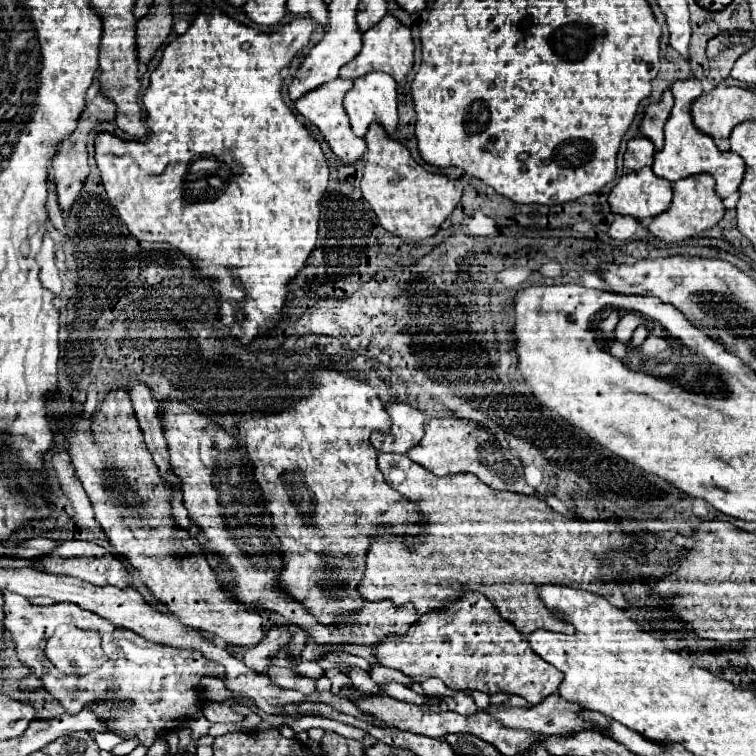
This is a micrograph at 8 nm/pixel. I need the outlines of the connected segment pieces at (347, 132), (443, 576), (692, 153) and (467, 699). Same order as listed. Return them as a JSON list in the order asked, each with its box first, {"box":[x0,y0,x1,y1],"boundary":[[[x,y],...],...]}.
[{"box":[295,78,367,166],"boundary":[[[337,78],[337,80],[329,82],[327,86],[321,86],[319,90],[313,90],[313,92],[305,94],[305,96],[299,98],[297,104],[295,104],[297,112],[299,112],[309,124],[313,124],[315,128],[319,128],[321,136],[327,140],[327,144],[329,144],[329,148],[333,150],[333,154],[335,154],[345,166],[353,166],[357,160],[363,158],[363,154],[365,154],[365,150],[367,150],[365,140],[363,140],[363,138],[357,138],[357,136],[353,134],[353,130],[349,128],[349,118],[347,118],[347,114],[345,114],[345,110],[343,110],[343,96],[345,96],[345,92],[349,90],[349,86],[353,86],[351,80],[341,80],[341,78]]]},{"box":[359,452,635,634],"boundary":[[[383,452],[378,455],[378,466],[382,472],[389,470],[385,472],[385,480],[389,482],[389,486],[393,486],[397,492],[401,492],[405,498],[421,508],[421,514],[425,516],[425,526],[419,538],[383,536],[383,540],[379,538],[371,546],[371,550],[367,552],[365,578],[359,586],[359,594],[367,600],[391,600],[395,606],[413,602],[417,612],[425,614],[429,610],[445,610],[449,602],[453,602],[461,594],[461,590],[469,590],[469,576],[471,590],[485,594],[485,578],[489,578],[489,600],[523,634],[541,628],[573,634],[573,628],[561,628],[561,618],[541,602],[537,588],[543,584],[605,584],[613,580],[609,554],[631,548],[635,544],[635,536],[625,534],[621,526],[613,520],[601,522],[581,520],[577,516],[563,516],[551,510],[537,496],[521,496],[515,492],[493,490],[473,474],[451,474],[437,478],[405,454]]]},{"box":[653,78,745,198],"boundary":[[[689,78],[689,80],[681,80],[675,82],[671,86],[673,98],[675,98],[675,106],[671,110],[669,122],[665,124],[665,148],[661,152],[655,154],[655,164],[653,164],[653,172],[659,178],[665,178],[669,182],[677,182],[681,178],[687,176],[695,176],[695,174],[711,174],[717,180],[717,194],[721,198],[727,198],[729,194],[739,190],[739,184],[743,180],[745,174],[745,162],[741,156],[737,156],[735,152],[719,152],[713,138],[707,138],[705,134],[701,134],[695,126],[693,126],[693,118],[691,118],[691,102],[695,102],[701,94],[703,94],[703,86],[697,78]]]},{"box":[455,692,477,716],"boundary":[[[457,692],[455,694],[455,700],[457,700],[457,712],[463,714],[463,716],[471,716],[477,708],[475,708],[475,700],[463,692]]]}]

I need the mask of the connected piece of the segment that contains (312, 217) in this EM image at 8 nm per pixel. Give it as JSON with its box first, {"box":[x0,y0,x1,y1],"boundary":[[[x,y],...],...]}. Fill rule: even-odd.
{"box":[95,10,329,344],"boundary":[[[213,10],[213,14],[199,14],[189,30],[183,36],[177,36],[163,52],[161,64],[151,73],[149,88],[143,94],[143,104],[147,110],[147,126],[149,126],[149,140],[147,142],[125,142],[113,134],[99,134],[95,138],[95,160],[101,170],[103,186],[115,210],[119,212],[121,220],[129,228],[129,232],[137,240],[147,242],[167,242],[173,250],[181,252],[185,258],[191,260],[193,268],[197,270],[195,276],[203,280],[213,280],[211,286],[219,294],[219,314],[217,318],[229,326],[231,338],[241,340],[243,344],[251,344],[259,336],[269,336],[273,326],[281,320],[281,308],[285,306],[289,294],[289,282],[297,278],[297,274],[307,266],[307,258],[315,248],[317,240],[317,224],[319,224],[319,200],[327,190],[329,168],[325,156],[319,148],[319,142],[311,136],[307,128],[303,128],[295,114],[285,106],[281,98],[281,70],[293,60],[293,56],[309,42],[311,36],[311,18],[295,18],[281,32],[273,34],[259,34],[253,28],[247,28],[227,14]],[[249,44],[249,50],[243,46]]]}

